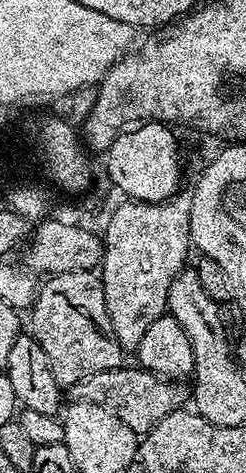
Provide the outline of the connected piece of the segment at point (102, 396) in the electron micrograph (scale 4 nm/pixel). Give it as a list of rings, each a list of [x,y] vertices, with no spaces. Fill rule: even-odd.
[[[142,368],[127,369],[97,372],[97,376],[89,376],[73,384],[69,388],[70,401],[101,404],[101,408],[113,412],[117,420],[129,424],[129,428],[133,428],[133,432],[140,436],[147,434],[157,423],[165,420],[165,416],[180,409],[188,401],[189,390],[182,381],[160,378],[159,375]]]

